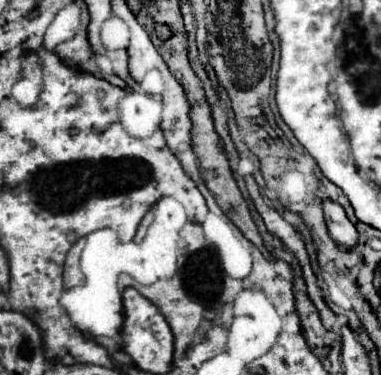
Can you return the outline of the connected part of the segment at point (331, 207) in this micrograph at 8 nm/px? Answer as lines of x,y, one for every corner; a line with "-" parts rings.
325,200
323,202
323,212
325,212
325,222
329,228
331,238
345,248
353,248
357,244
357,230
355,226
349,222
345,208
333,200

